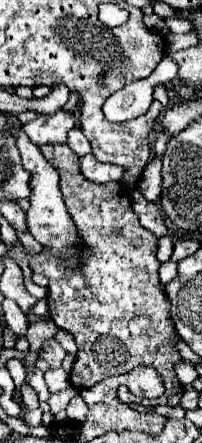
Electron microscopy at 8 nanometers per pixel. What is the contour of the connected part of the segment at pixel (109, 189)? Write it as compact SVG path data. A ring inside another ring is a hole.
M66 143L42 145L40 151L60 173L60 189L66 209L76 225L78 239L92 251L92 255L82 263L62 261L60 255L54 257L48 249L28 257L32 271L42 273L50 281L48 313L52 321L58 329L72 333L78 345L78 357L70 373L70 383L76 389L94 387L104 377L132 371L138 365L150 365L164 379L164 395L151 400L141 399L121 386L118 397L124 403L166 405L168 397L180 387L174 363L182 357L174 349L176 331L170 321L170 303L166 293L158 287L158 239L140 225L140 219L132 209L130 193L120 183L98 185L86 181L78 169L78 155ZM100 339L116 339L118 343L98 343Z

